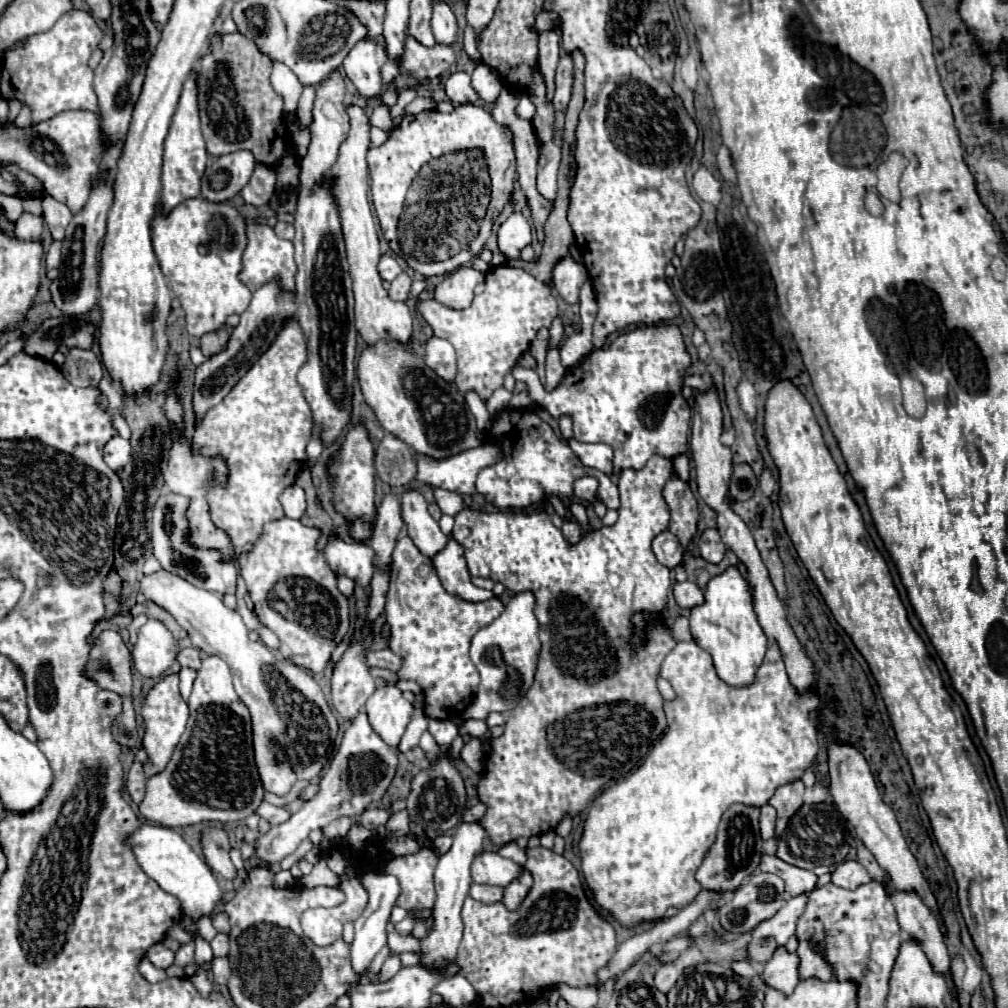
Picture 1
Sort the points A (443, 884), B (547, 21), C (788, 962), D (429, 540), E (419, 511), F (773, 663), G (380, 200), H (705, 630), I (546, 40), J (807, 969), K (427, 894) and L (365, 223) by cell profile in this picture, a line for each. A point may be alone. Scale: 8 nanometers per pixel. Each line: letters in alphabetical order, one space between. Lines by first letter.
A
B
C
D E
F
G
H
I
J
K
L

